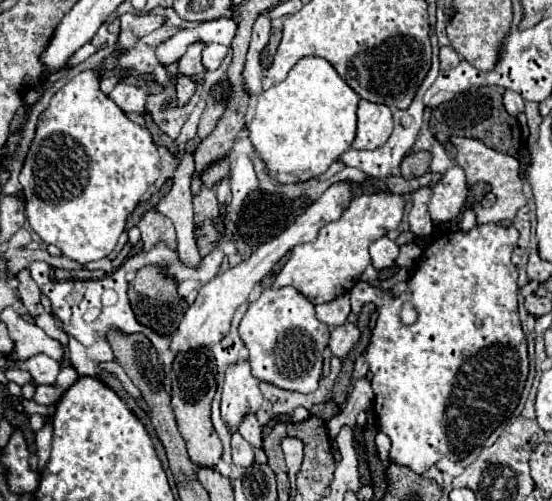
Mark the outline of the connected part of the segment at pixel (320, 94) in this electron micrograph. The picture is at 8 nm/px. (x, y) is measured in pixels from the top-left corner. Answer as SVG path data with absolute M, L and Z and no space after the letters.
M304 57L300 59L288 77L262 91L258 95L258 105L254 111L254 119L248 123L250 139L266 163L266 169L272 179L280 183L298 183L308 181L326 173L326 169L352 147L356 135L356 109L360 103L360 95L346 85L346 81L336 73L330 61L322 57Z

